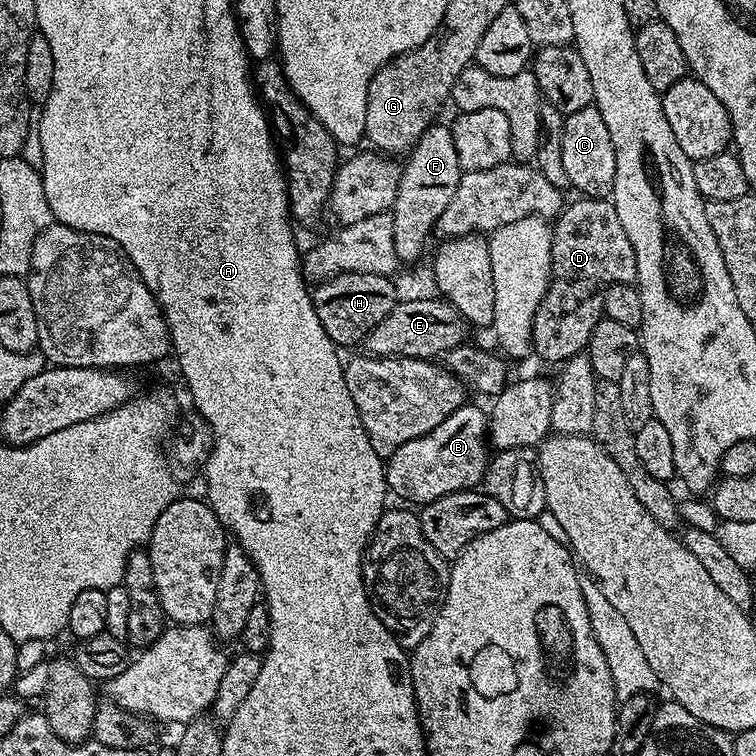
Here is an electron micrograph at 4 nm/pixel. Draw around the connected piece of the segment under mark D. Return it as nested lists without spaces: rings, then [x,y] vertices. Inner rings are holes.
[[[576,198],[555,217],[552,224],[552,277],[548,280],[548,289],[534,314],[532,323],[532,347],[535,355],[549,360],[553,366],[559,366],[565,360],[581,355],[586,348],[583,335],[595,326],[597,320],[604,316],[602,293],[609,284],[636,283],[636,263],[634,246],[626,238],[626,230],[618,222],[618,210],[608,198]]]

